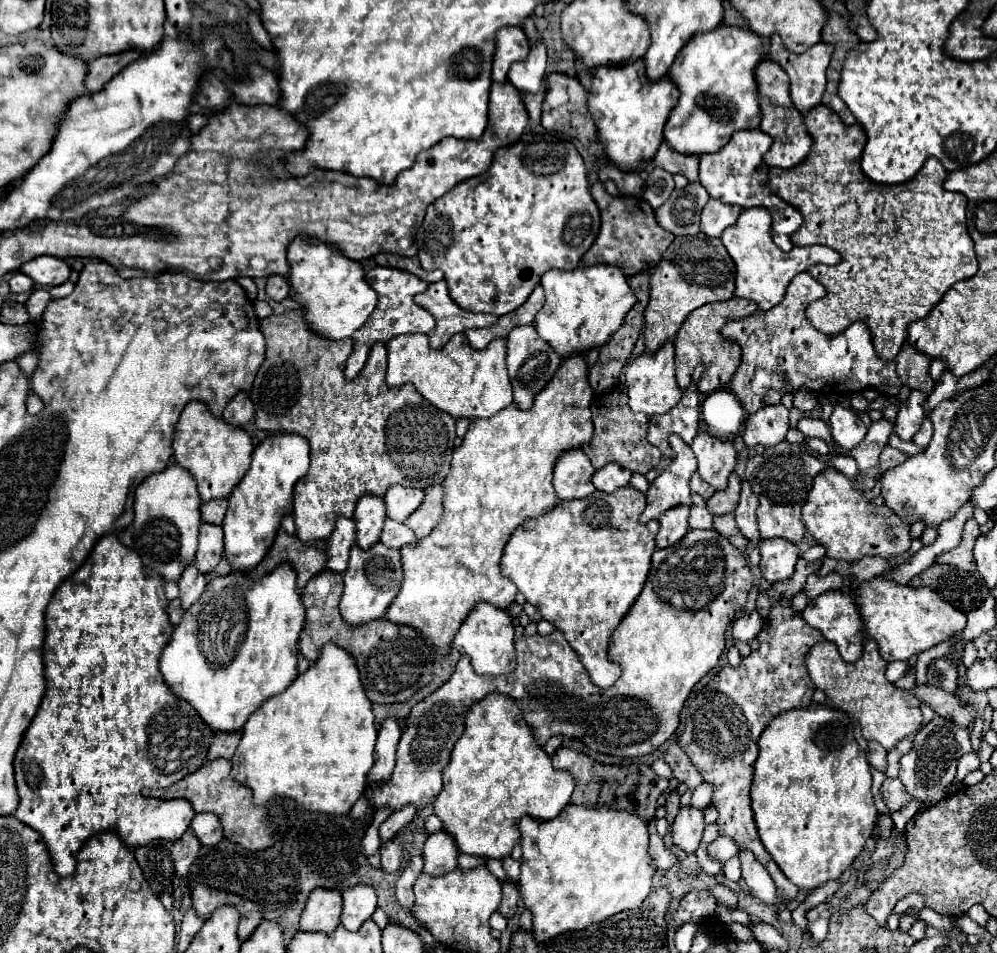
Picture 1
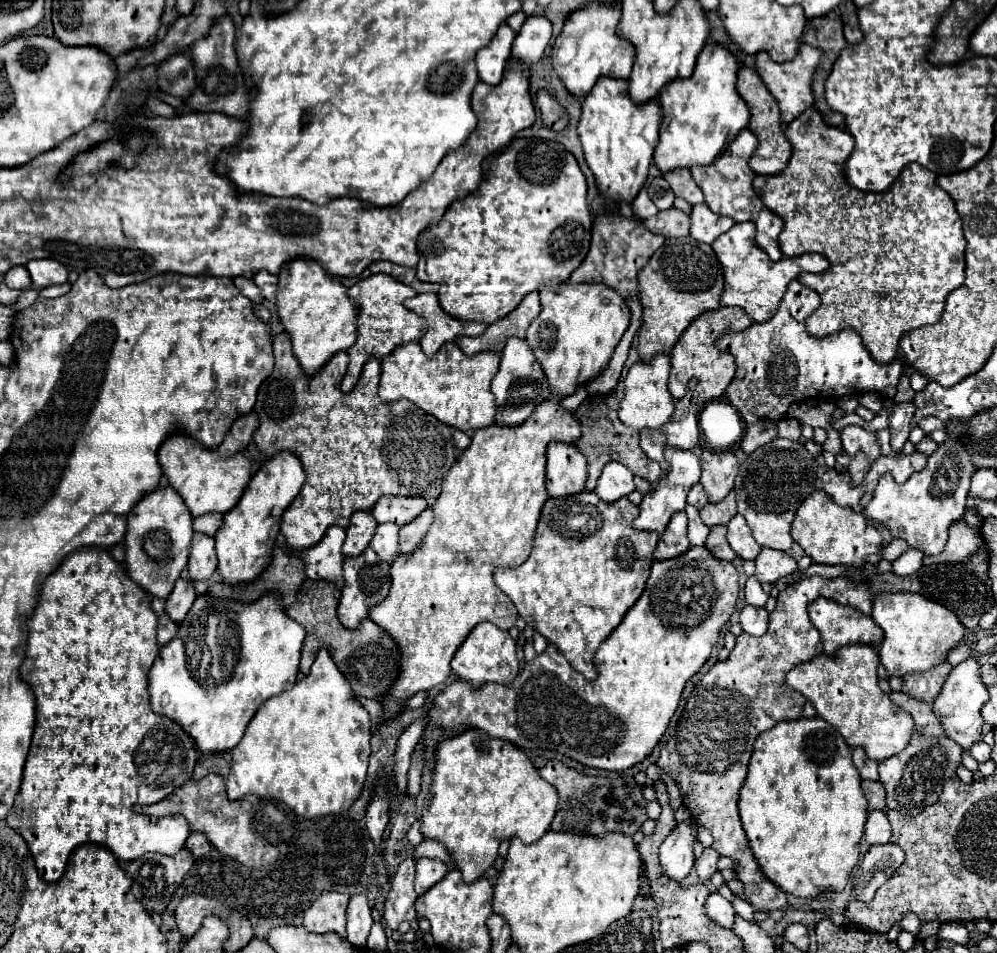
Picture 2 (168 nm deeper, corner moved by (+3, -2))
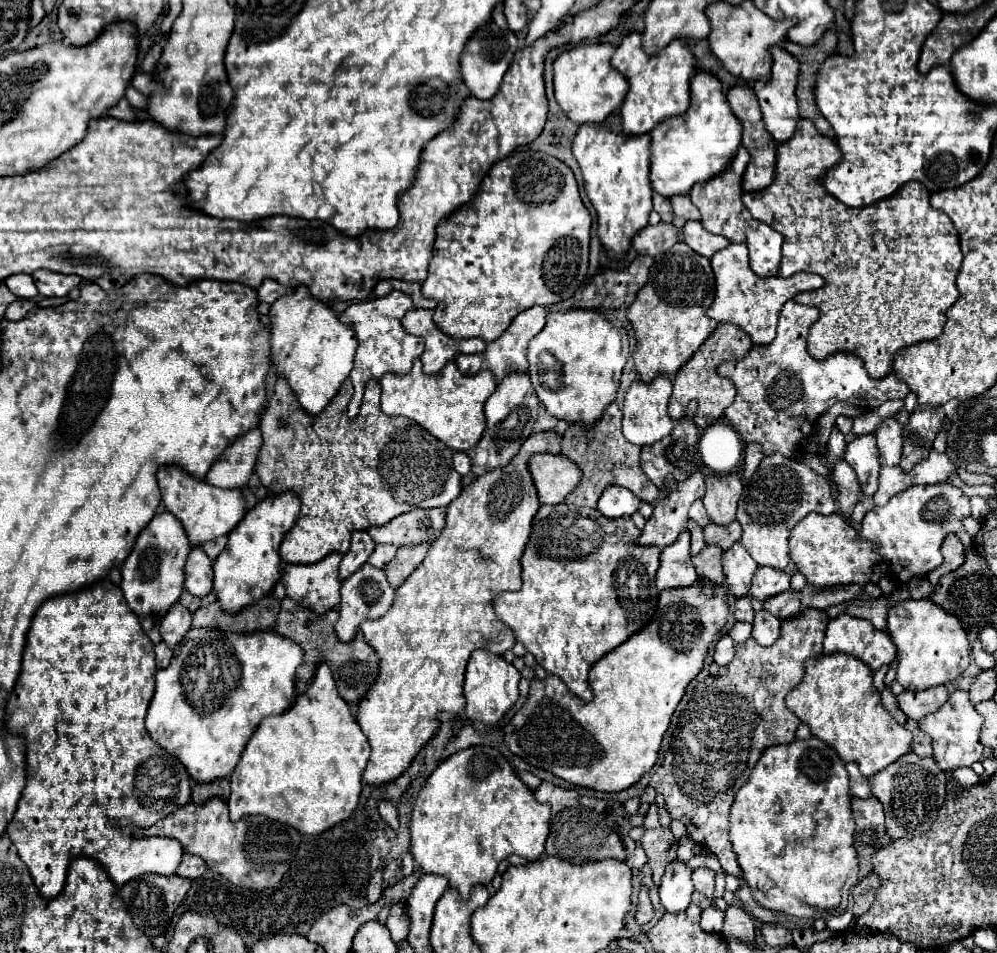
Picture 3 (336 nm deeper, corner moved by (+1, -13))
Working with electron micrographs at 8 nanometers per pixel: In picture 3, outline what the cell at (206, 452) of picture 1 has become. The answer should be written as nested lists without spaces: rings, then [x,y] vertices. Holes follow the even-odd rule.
[[[179,466],[159,468],[157,484],[161,490],[161,500],[165,510],[181,520],[191,546],[201,546],[203,542],[215,540],[217,536],[227,536],[247,512],[241,490],[219,490],[215,486],[211,488],[205,480],[197,480],[189,476]]]

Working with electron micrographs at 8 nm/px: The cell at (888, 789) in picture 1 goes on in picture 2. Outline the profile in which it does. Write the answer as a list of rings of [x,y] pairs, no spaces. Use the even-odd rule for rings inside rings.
[[[863,781],[863,793],[869,801],[869,811],[875,811],[875,809],[885,809],[885,797],[887,797],[887,791],[885,787],[881,785],[881,781]]]

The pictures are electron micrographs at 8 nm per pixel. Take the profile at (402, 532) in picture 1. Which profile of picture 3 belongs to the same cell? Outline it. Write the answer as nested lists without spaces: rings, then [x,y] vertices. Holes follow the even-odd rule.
[[[375,546],[375,550],[373,550],[373,554],[369,556],[369,564],[373,566],[373,568],[385,568],[385,564],[387,562],[391,562],[393,560],[393,556],[395,556],[395,552],[397,552],[397,548],[395,546]]]

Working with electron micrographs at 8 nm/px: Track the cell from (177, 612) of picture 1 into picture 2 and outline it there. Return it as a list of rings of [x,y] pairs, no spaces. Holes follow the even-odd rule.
[[[167,613],[159,615],[159,629],[157,629],[157,641],[159,641],[159,645],[169,643],[175,635],[177,635],[177,623],[173,619],[169,619]]]

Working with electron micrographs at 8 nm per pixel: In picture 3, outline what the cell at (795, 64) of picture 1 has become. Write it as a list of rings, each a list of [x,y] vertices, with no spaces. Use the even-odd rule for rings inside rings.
[[[773,46],[771,56],[773,56],[771,80],[769,82],[755,82],[753,90],[759,98],[767,132],[775,138],[775,142],[787,142],[787,138],[791,138],[791,134],[795,132],[797,122],[799,122],[799,110],[797,110],[797,98],[795,98],[799,62],[787,50],[783,50],[781,46]]]

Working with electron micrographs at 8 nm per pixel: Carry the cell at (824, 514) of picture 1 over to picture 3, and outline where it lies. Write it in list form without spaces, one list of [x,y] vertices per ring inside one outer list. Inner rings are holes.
[[[809,514],[789,534],[789,556],[795,562],[797,570],[805,576],[807,584],[815,588],[843,586],[843,584],[867,584],[873,574],[873,566],[881,562],[879,550],[871,542],[857,538],[857,530],[851,528],[837,514],[821,516]]]

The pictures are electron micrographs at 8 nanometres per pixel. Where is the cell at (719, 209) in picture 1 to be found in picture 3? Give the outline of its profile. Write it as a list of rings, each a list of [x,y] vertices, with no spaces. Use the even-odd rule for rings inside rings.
[[[685,222],[683,226],[683,242],[693,248],[697,254],[711,258],[715,252],[727,246],[725,238],[719,238],[707,230],[699,222]]]

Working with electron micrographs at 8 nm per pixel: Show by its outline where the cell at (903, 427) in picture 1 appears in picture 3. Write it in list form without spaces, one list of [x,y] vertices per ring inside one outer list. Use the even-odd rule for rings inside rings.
[[[885,418],[879,428],[873,432],[877,440],[877,450],[879,450],[879,464],[881,466],[897,466],[901,458],[901,424],[895,418]]]

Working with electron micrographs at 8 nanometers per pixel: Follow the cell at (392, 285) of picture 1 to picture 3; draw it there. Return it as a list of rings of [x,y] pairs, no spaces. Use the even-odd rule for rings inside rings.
[[[391,292],[385,298],[369,298],[365,302],[355,302],[351,304],[341,316],[339,320],[349,326],[357,340],[357,354],[355,354],[355,366],[351,370],[351,382],[353,382],[353,398],[349,402],[349,418],[355,418],[359,414],[359,406],[361,406],[361,398],[363,398],[363,390],[365,384],[371,380],[381,380],[385,374],[407,374],[413,366],[413,360],[417,360],[423,354],[425,342],[419,336],[409,336],[403,326],[401,326],[401,318],[413,310],[413,302],[407,294],[403,292]]]

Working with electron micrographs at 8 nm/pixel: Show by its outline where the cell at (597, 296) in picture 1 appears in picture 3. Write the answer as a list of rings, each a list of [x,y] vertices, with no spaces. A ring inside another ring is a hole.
[[[565,310],[565,312],[549,312],[545,328],[531,340],[527,348],[529,360],[529,378],[535,388],[537,398],[543,402],[545,410],[569,424],[585,424],[585,428],[593,428],[595,422],[601,420],[603,412],[617,398],[617,390],[621,386],[621,372],[629,356],[629,342],[623,330],[615,328],[605,314],[595,310]]]

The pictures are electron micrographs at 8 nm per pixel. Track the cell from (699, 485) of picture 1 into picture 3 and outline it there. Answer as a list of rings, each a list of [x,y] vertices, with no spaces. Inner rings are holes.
[[[697,500],[697,502],[689,508],[689,518],[691,518],[691,520],[695,520],[701,528],[703,528],[703,526],[707,526],[707,524],[711,522],[711,520],[707,518],[707,512],[705,512],[705,506],[703,506],[703,502],[701,502],[701,500]]]

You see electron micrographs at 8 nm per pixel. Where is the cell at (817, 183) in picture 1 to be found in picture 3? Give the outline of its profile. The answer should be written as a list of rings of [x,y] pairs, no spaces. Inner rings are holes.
[[[799,120],[795,136],[777,146],[777,168],[771,186],[759,192],[745,192],[741,202],[755,220],[765,222],[783,236],[779,276],[813,272],[825,280],[825,286],[819,290],[795,296],[795,302],[821,310],[819,320],[809,330],[809,354],[815,360],[825,360],[831,354],[849,352],[867,364],[871,378],[883,378],[891,372],[893,356],[901,348],[941,334],[945,312],[959,298],[955,278],[963,256],[951,218],[931,208],[929,192],[919,182],[907,182],[893,196],[865,208],[849,208],[827,194],[821,176],[839,160],[839,146],[831,138],[821,136],[809,120]]]

